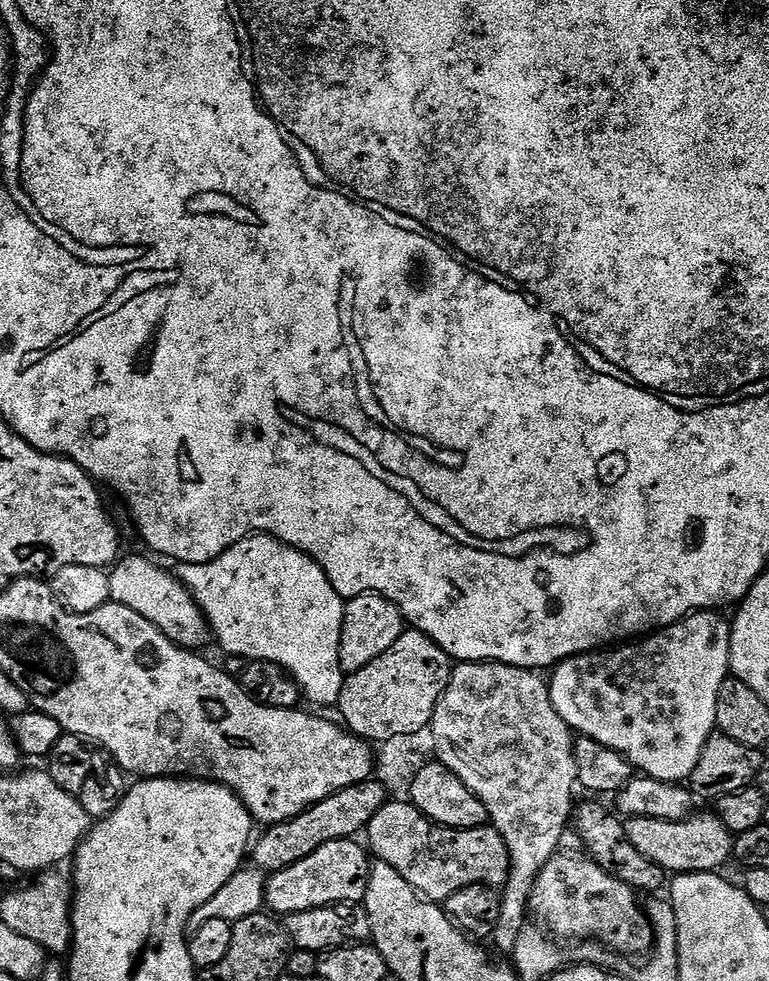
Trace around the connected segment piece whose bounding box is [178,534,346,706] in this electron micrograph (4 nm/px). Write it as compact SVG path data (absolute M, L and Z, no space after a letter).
M257 534L255 536L247 536L246 539L240 540L234 546L230 546L230 550L226 550L218 558L214 558L205 564L182 564L179 565L178 575L180 581L187 586L192 597L198 602L198 606L204 612L204 617L208 619L208 627L214 640L220 643L221 653L230 656L244 656L249 662L254 660L265 660L266 662L274 662L278 666L286 669L294 679L297 686L300 687L301 693L312 704L332 704L339 705L340 695L342 694L342 686L344 685L345 672L340 669L340 643L342 642L342 618L344 617L344 597L338 594L338 590L334 590L334 586L330 586L330 578L326 578L326 574L322 570L322 566L318 566L318 562L314 562L306 554L302 554L297 548L291 548L290 545L284 544L281 540L277 540L274 536L265 536Z

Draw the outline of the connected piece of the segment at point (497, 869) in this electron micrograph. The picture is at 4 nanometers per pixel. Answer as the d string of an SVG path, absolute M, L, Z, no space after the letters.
M389 802L370 818L366 829L367 847L381 864L394 866L414 891L426 900L442 902L450 894L472 884L500 888L508 881L509 850L491 826L482 828L444 828L427 820L411 802Z

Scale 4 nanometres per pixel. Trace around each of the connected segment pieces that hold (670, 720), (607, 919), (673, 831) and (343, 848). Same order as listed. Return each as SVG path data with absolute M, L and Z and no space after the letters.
M716 610L694 612L684 617L676 624L668 628L661 628L643 638L633 639L631 642L621 642L615 646L605 647L595 652L583 652L581 656L572 656L569 660L563 660L550 672L550 698L554 702L554 710L562 714L562 722L566 722L573 733L580 736L589 736L594 742L622 754L632 764L637 773L649 776L662 782L671 784L684 784L691 781L694 774L694 766L698 766L698 758L702 758L702 746L717 731L716 715L718 714L718 690L722 690L722 682L730 676L730 638L732 637L731 623L723 620L721 613Z
M557 854L553 856L550 862L538 874L535 882L535 888L532 891L529 900L529 911L531 915L541 921L538 921L545 929L550 928L555 937L565 936L568 940L575 942L588 942L593 938L598 938L599 943L603 944L605 949L621 952L624 956L640 956L651 953L654 947L654 937L652 935L652 922L647 911L636 908L637 893L633 892L626 882L618 882L618 878L594 873L594 865L591 859L580 856L564 856Z
M696 814L686 820L633 816L625 819L623 825L624 837L630 842L630 846L634 846L634 850L639 850L641 854L646 854L650 862L662 866L668 874L716 872L734 856L734 834L715 814Z
M355 839L331 840L326 846L318 846L314 854L302 858L302 862L294 862L294 866L271 873L264 885L267 907L285 917L315 908L361 903L368 889L373 861L369 849L363 843L356 843L360 842Z

